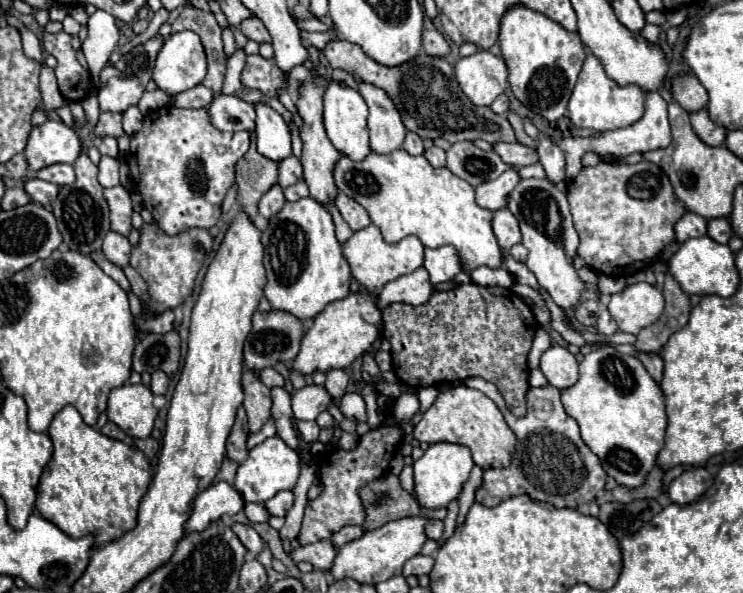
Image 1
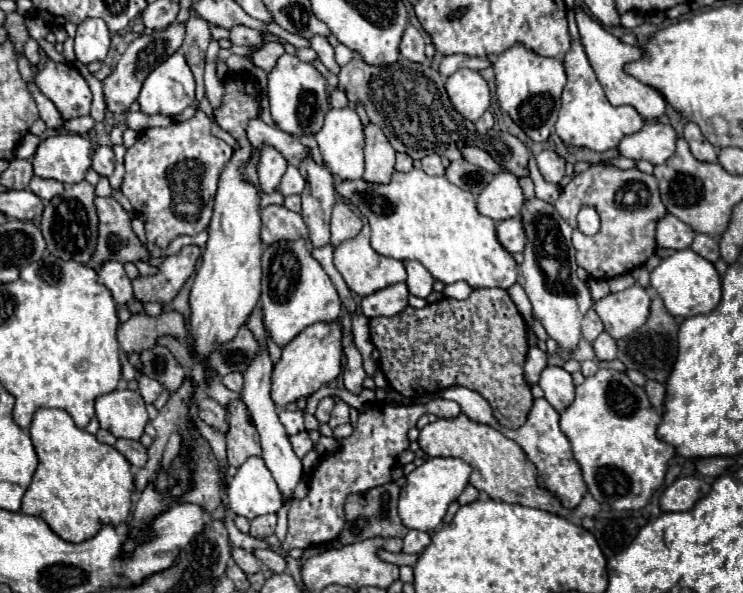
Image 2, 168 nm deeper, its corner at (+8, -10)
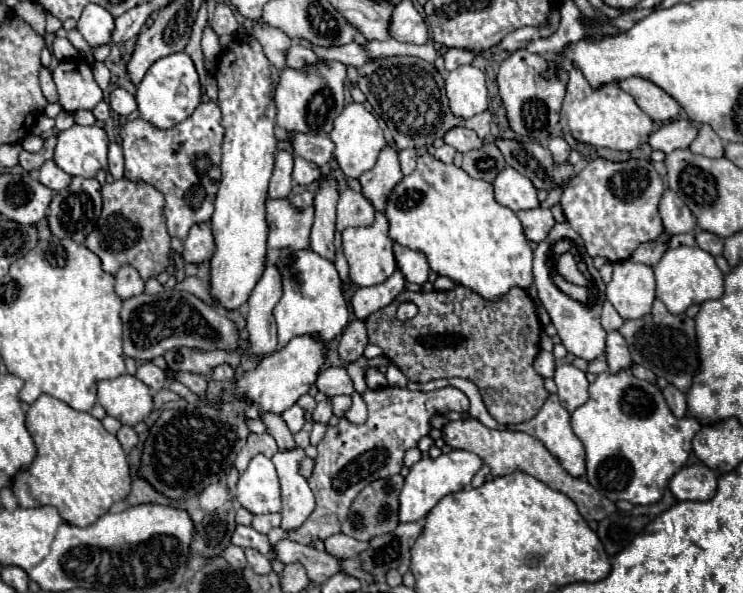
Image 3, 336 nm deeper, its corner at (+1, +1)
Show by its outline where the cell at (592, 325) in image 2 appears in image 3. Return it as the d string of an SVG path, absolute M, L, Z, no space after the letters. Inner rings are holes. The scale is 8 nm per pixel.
M609 301L603 303L603 313L601 313L601 325L605 331L615 331L623 325L623 319L619 317L619 313L613 309L613 305Z

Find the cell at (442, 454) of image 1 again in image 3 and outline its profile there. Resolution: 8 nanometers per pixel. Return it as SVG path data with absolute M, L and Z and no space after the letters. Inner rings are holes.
M449 451L449 453L441 453L437 459L423 457L419 463L415 463L409 469L409 475L405 477L405 487L399 497L399 503L401 503L399 521L401 523L423 521L427 517L427 513L437 505L437 501L441 501L445 495L457 493L457 491L469 487L473 475L477 473L477 469L481 465L483 465L483 461L471 451Z

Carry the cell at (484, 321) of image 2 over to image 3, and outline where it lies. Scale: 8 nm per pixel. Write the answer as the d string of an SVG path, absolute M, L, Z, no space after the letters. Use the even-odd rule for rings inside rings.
M463 285L451 291L421 291L421 293L403 291L391 305L371 313L365 319L365 325L369 333L369 343L379 345L385 357L391 363L395 363L409 381L427 383L439 377L469 379L479 387L489 413L495 417L495 421L503 425L529 421L531 417L535 417L535 413L543 407L545 399L549 397L547 389L543 387L543 377L533 369L533 359L539 353L541 323L539 323L535 305L525 289L513 287L497 301L483 299L479 293ZM405 301L415 303L419 311L413 319L399 321L397 307Z

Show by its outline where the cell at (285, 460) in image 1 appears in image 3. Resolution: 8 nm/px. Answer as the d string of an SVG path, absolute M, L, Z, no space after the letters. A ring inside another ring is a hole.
M255 455L249 467L239 475L235 499L253 515L275 513L281 509L279 479L275 465L265 455Z

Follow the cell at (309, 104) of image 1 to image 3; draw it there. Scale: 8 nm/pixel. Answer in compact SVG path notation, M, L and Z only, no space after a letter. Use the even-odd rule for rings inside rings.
M321 179L319 189L315 191L315 223L311 229L311 249L321 257L333 261L335 247L335 205L339 199L339 183L335 179Z

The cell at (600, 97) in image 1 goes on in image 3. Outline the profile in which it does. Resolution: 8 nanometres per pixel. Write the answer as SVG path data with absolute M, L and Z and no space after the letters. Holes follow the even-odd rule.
M571 67L567 81L567 95L561 109L565 129L581 143L595 147L609 147L619 151L631 151L637 145L647 141L647 135L653 131L651 117L635 103L635 99L621 91L617 83L605 83L601 87L591 87L583 77L581 69Z

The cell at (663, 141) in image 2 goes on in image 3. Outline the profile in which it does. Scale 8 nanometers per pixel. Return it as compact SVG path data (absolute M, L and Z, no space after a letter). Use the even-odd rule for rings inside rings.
M675 119L663 123L657 131L653 131L647 139L651 149L659 149L663 153L671 153L675 149L685 149L695 139L697 129L689 119Z

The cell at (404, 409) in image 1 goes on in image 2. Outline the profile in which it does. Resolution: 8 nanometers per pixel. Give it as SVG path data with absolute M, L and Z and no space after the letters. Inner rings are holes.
M436 398L428 404L392 404L376 402L374 406L360 412L354 434L338 440L340 448L322 458L320 466L314 470L310 480L308 496L302 500L292 500L288 510L288 534L282 542L282 548L288 552L292 548L308 548L338 538L344 526L344 500L352 492L364 492L392 480L392 468L400 452L408 450L408 430L416 426L418 418L426 412L432 412L440 418L456 418L460 406L452 400Z

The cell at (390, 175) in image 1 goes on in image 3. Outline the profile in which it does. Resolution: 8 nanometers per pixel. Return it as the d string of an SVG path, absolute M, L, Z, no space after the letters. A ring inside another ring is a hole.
M433 155L419 157L419 163L423 167L405 175L387 197L389 237L423 251L437 275L475 289L481 297L499 299L511 287L531 287L533 251L515 213L495 201L493 185L471 179L463 169L441 163Z

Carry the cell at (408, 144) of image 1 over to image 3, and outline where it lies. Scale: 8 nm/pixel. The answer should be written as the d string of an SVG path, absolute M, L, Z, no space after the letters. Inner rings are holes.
M403 149L399 151L399 163L401 163L401 171L403 175L411 173L417 165L417 151L415 149Z

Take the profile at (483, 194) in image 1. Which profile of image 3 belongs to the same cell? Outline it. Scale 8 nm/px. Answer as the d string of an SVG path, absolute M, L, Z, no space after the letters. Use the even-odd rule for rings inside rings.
M505 167L497 175L493 187L495 187L495 201L509 207L511 211L533 209L539 205L531 179L523 177L519 171L511 167Z

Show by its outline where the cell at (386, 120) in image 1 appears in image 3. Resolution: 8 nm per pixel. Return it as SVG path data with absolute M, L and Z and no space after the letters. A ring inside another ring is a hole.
M387 143L377 157L377 163L371 171L363 173L359 177L359 183L363 187L363 195L371 201L371 205L379 211L383 211L383 205L387 201L387 193L403 179L397 151L391 143Z

